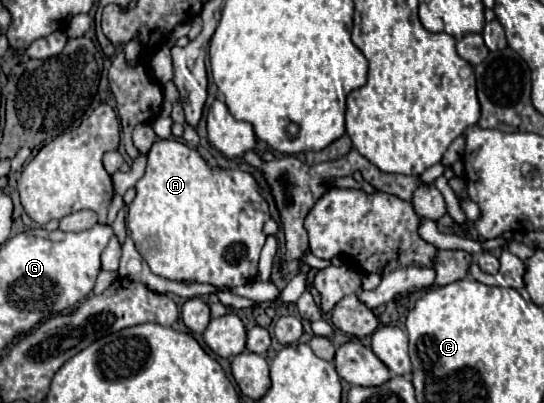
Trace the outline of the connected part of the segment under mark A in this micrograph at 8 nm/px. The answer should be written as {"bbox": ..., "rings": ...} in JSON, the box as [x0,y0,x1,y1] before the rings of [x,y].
{"bbox":[128,139,268,287],"rings":[[[156,139],[148,151],[144,177],[136,183],[136,197],[128,207],[128,233],[154,275],[182,283],[212,283],[216,287],[238,287],[254,281],[260,251],[266,243],[262,231],[268,219],[268,205],[258,193],[250,173],[241,170],[211,168],[196,149],[180,141]]]}

